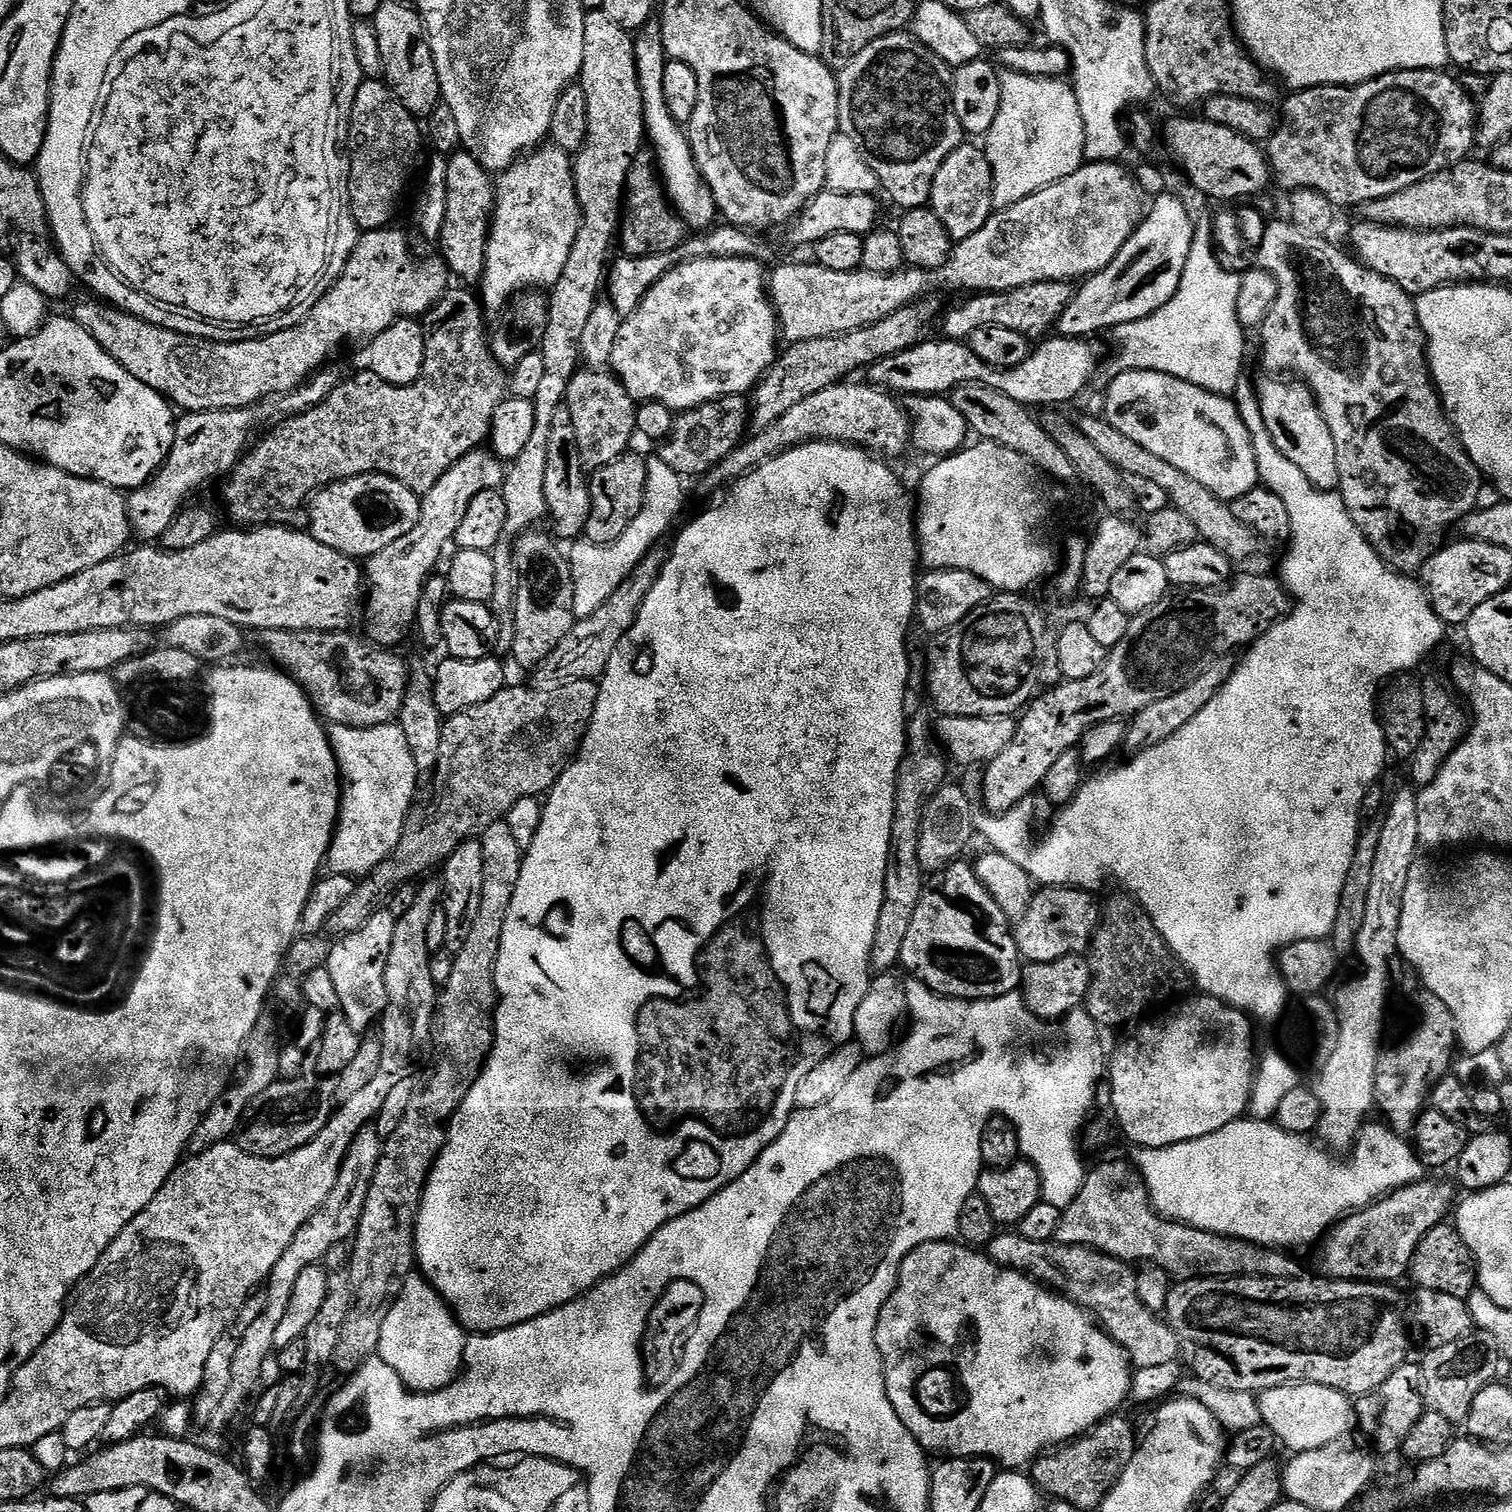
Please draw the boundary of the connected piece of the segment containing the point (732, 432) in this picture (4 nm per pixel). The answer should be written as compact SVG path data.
M747 395L727 396L681 412L672 421L672 433L659 445L658 459L679 476L703 478L745 439L750 428L750 400Z

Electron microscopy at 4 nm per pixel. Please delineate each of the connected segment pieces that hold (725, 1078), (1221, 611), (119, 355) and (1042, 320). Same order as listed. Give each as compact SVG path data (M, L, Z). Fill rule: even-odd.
M814 440L814 441L812 441L812 443L810 443L810 444L800 444L800 445L799 445L799 446L797 446L797 447L796 447L796 448L789 448L789 449L788 449L788 451L787 451L787 452L781 452L781 453L780 453L780 455L779 455L779 456L777 456L777 457L775 457L775 458L773 458L773 459L771 459L771 460L767 460L767 461L766 461L766 463L765 463L765 464L762 464L762 465L760 465L760 467L759 467L759 468L756 468L756 469L754 469L754 470L753 470L753 472L749 472L749 473L748 473L748 475L747 475L747 476L742 476L742 477L740 477L740 479L739 479L739 480L737 480L737 481L735 481L735 483L733 483L733 484L732 484L732 485L731 485L731 487L729 487L729 488L728 488L728 489L727 489L727 491L725 491L725 492L724 492L724 493L723 493L723 495L724 495L724 494L725 494L725 496L724 496L724 500L720 500L720 501L718 501L718 502L717 502L717 504L716 504L716 505L714 505L714 506L713 506L713 508L708 508L708 509L706 509L706 510L705 510L705 512L704 512L704 513L702 513L702 514L701 514L701 516L696 516L696 517L694 517L694 518L693 518L693 520L692 520L692 524L688 524L688 525L686 525L686 526L685 526L685 528L684 528L684 529L682 529L682 530L681 530L681 532L680 532L680 537L678 537L678 538L677 538L677 540L676 540L676 545L674 545L674 546L673 546L673 548L672 548L672 556L671 556L671 552L670 552L670 555L669 555L669 556L668 556L668 557L667 557L667 559L665 559L665 562L664 562L664 566L663 566L663 568L661 568L661 569L660 569L660 576L659 576L659 577L658 577L658 578L657 578L657 579L656 579L656 581L655 581L655 582L654 582L654 586L653 586L653 587L652 587L652 589L651 589L651 590L650 590L650 594L649 594L649 595L648 595L648 596L647 596L647 598L645 598L645 600L644 600L644 601L643 601L643 602L642 602L642 606L641 606L641 607L640 607L640 612L639 612L639 614L638 614L638 615L637 615L637 616L636 616L636 621L635 621L635 622L634 622L634 626L633 626L633 627L632 627L632 629L630 629L630 630L629 630L629 632L628 632L628 633L627 633L627 634L626 634L626 635L624 635L624 637L623 637L623 638L622 638L622 642L618 642L618 650L614 650L614 654L613 654L613 655L612 655L612 657L611 657L611 658L610 658L610 662L609 662L609 663L608 663L608 665L607 665L607 666L606 666L606 670L605 670L605 671L604 671L604 674L603 674L603 677L602 677L602 679L601 679L601 680L600 680L600 681L599 681L599 686L600 686L600 693L599 693L599 694L598 694L598 706L597 706L597 707L596 707L596 709L595 709L595 710L594 710L594 714L593 714L593 715L592 715L592 725L590 725L590 727L588 727L588 732L587 732L587 734L586 734L586 735L585 735L585 736L584 736L584 742L583 742L583 745L582 745L582 747L581 747L581 749L580 749L580 751L579 751L579 752L577 752L577 753L576 753L576 759L575 759L575 760L573 760L573 761L572 761L572 763L571 763L571 764L569 764L569 765L568 765L568 769L567 769L567 770L565 770L565 772L563 772L563 774L562 774L562 775L561 775L561 776L560 776L560 781L559 781L559 782L557 782L557 784L556 784L556 785L555 785L555 786L554 786L554 787L552 787L552 790L551 790L551 792L549 792L549 793L547 793L547 796L546 796L546 799L545 799L545 800L544 800L544 801L543 801L543 805L544 805L544 817L543 817L543 818L542 818L542 822L541 822L541 823L540 823L540 825L539 825L539 826L538 826L538 834L537 834L537 835L536 835L536 837L535 837L535 838L534 838L534 842L533 842L533 843L532 843L532 845L531 845L531 846L530 846L530 847L528 847L528 849L526 849L526 851L525 851L525 854L524 854L524 865L523 865L523 866L522 866L522 870L521 870L521 871L520 871L520 877L519 877L519 878L518 878L518 890L514 890L514 902L510 902L510 914L506 914L506 926L502 926L502 942L501 942L501 943L500 943L500 949L499 949L499 950L498 950L498 958L497 958L497 959L496 959L496 991L497 991L497 993L499 993L499 995L500 995L500 996L501 996L501 997L503 997L503 999L504 999L504 996L505 996L505 998L506 998L506 999L508 999L508 1000L516 1000L516 1001L514 1001L514 1002L513 1002L513 1004L508 1004L508 1005L506 1005L506 1006L505 1006L505 1008L504 1008L504 1005L503 1005L503 1008L502 1008L502 1018L500 1018L500 1019L497 1019L497 1021L496 1021L496 1023L495 1023L495 1025L494 1025L494 1028L495 1028L495 1032L494 1032L494 1043L493 1043L493 1045L492 1045L492 1047L491 1047L491 1049L490 1049L490 1055L489 1055L489 1056L488 1056L488 1057L487 1057L487 1060L486 1060L486 1067L485 1067L485 1068L484 1068L484 1069L483 1069L483 1071L481 1071L481 1073L480 1073L480 1075L479 1075L479 1076L477 1076L477 1077L476 1077L476 1079L475 1079L475 1080L473 1080L473 1081L472 1081L472 1083L471 1083L471 1085L470 1085L470 1087L469 1087L469 1090L468 1090L468 1092L467 1092L467 1093L466 1093L466 1095L464 1095L464 1101L463 1101L463 1102L461 1102L461 1103L460 1103L460 1107L459 1107L459 1109L458 1109L458 1110L457 1110L457 1111L455 1111L455 1112L453 1112L453 1113L452 1113L452 1122L451 1122L451 1124L449 1124L449 1125L448 1125L448 1127L447 1127L447 1129L446 1129L446 1139L445 1139L445 1141L444 1141L444 1148L443 1148L443 1149L442 1149L442 1150L441 1150L441 1152L440 1152L440 1157L438 1157L438 1158L437 1158L437 1159L436 1159L436 1164L435 1164L435 1165L434 1165L434 1166L433 1166L433 1167L432 1167L432 1173L431 1173L431 1174L430 1174L430 1175L429 1175L429 1176L428 1176L428 1184L427 1184L427 1185L426 1185L426 1186L425 1186L425 1187L424 1187L424 1197L423 1197L423 1198L422 1198L422 1202L421 1202L421 1203L420 1203L420 1213L419 1213L419 1214L418 1214L418 1218L417 1218L417 1219L416 1219L416 1264L417 1264L417 1265L418 1265L418 1268L419 1268L419 1271L420 1271L420 1272L421 1272L421 1273L422 1273L422 1275L423 1275L423 1277L424 1277L424 1279L425 1279L425 1280L427 1280L427 1281L428 1281L428 1283L429 1283L429 1284L432 1284L432 1285L433 1285L433 1286L434 1286L434 1290L435 1290L435 1291L436 1291L436 1293L438 1293L438 1294L439 1294L439 1295L440 1295L440 1296L441 1296L441 1298L442 1298L442 1299L443 1299L443 1300L446 1300L446 1301L447 1301L447 1302L448 1302L448 1304L449 1304L449 1305L450 1305L450 1306L451 1306L451 1307L452 1307L452 1311L453 1311L453 1312L455 1312L455 1313L456 1313L456 1319L457 1319L457 1320L459 1320L459 1321L460 1321L460 1323L461 1323L461 1324L463 1324L463 1325L464 1325L464 1327L465 1327L465 1329L467 1329L467 1331L468 1331L468 1332L469 1332L469 1333L472 1333L472 1334L483 1334L483 1333L485 1333L485 1332L501 1332L501 1331L502 1331L502 1330L506 1330L506 1329L507 1329L507 1328L513 1328L513 1327L514 1327L514 1326L518 1326L518 1325L519 1325L519 1324L521 1324L521 1323L522 1323L522 1322L530 1322L530 1321L531 1321L531 1320L533 1320L533 1319L534 1319L534 1318L538 1318L538 1317L539 1317L539 1316L545 1316L545 1314L547 1314L547 1313L548 1313L548 1312L551 1312L551 1311L552 1311L552 1309L554 1309L554 1308L561 1308L561 1307L562 1307L562 1306L566 1306L566 1305L567 1305L567 1304L569 1304L569 1303L570 1303L570 1302L574 1302L574 1301L575 1301L575 1300L577 1300L577 1299L578 1299L578 1298L579 1298L579 1296L582 1296L582 1295L584 1295L584 1293L585 1293L585 1292L588 1292L588 1291L589 1291L589 1290L591 1290L591 1289L592 1289L592 1288L594 1288L594 1287L596 1287L596 1285L597 1285L597 1284L599 1284L599 1283L600 1283L600 1281L602 1281L602 1280L604 1280L604 1279L605 1279L605 1278L606 1278L606 1277L608 1277L608 1276L613 1276L613 1274L615 1274L615 1272L618 1272L618 1271L620 1271L620 1269L621 1269L621 1268L624 1268L624 1267L625 1267L625 1266L626 1266L626 1265L627 1265L627 1264L629 1264L629 1263L630 1263L630 1262L631 1262L631 1260L633 1260L633 1258L635 1258L635 1257L636 1257L636 1256L637 1256L637 1254L638 1254L638 1253L639 1253L639 1252L640 1252L640 1251L642 1251L642 1250L643 1250L643 1248L644 1248L644 1247L646 1247L646 1246L647 1246L647 1244L648 1244L648 1243L649 1243L649 1242L650 1242L650 1238L654 1238L654 1234L658 1234L658 1230L662 1230L662 1229L663 1229L663 1228L665 1228L665 1227L666 1227L666 1226L667 1226L667 1225L668 1225L668 1223L669 1223L669 1222L671 1222L671 1220L676 1220L676 1219L677 1219L677 1218L678 1218L678 1217L680 1217L680 1216L685 1216L685 1214L687 1214L687 1213L688 1213L688 1212L689 1212L689 1211L690 1211L690 1210L694 1210L694 1209L695 1209L695 1208L697 1208L697 1207L698 1207L698 1206L702 1206L702 1205L703 1205L703 1204L704 1204L704 1203L705 1203L705 1202L706 1202L706 1201L708 1201L708 1200L709 1200L709 1199L710 1199L710 1198L714 1198L714 1194L718 1194L718 1193L719 1193L719 1192L721 1192L721 1190L723 1190L723 1188L724 1188L724 1187L725 1187L725 1186L727 1186L727 1185L728 1185L728 1184L729 1184L729 1183L730 1183L730 1182L734 1182L734 1181L735 1181L735 1180L736 1180L736 1179L738 1179L738 1177L739 1177L739 1176L741 1176L741 1175L742 1175L742 1174L746 1174L746 1170L750 1170L750 1166L751 1166L751 1165L752 1165L752 1164L753 1164L753 1162L755 1162L755 1161L756 1161L756 1159L758 1159L758 1158L759 1158L759 1156L761 1156L761 1154L762 1154L762 1153L763 1153L763 1152L764 1152L764 1151L766 1151L766 1150L767 1150L767 1148L769 1148L769 1146L770 1146L770 1145L772 1145L772 1144L773 1144L773 1143L774 1143L774 1142L775 1142L775 1141L776 1141L776 1139L777 1139L777 1138L778 1138L778 1137L780 1137L780 1135L781 1135L781 1134L782 1134L782 1130L786 1130L786 1126L787 1126L787 1125L788 1125L788 1120L789 1120L789 1118L790 1118L790 1117L792 1117L792 1114L793 1114L793 1112L795 1112L795 1111L797 1111L797 1107L796 1107L796 1099L797 1099L797 1098L798 1098L798 1086L802 1086L802 1082L806 1082L806 1078L807 1078L807 1077L808 1077L808 1075L809 1075L809 1074L810 1074L810 1070L814 1070L814 1069L815 1069L815 1068L816 1068L816 1067L818 1067L818 1066L819 1066L819 1065L820 1065L820 1063L822 1063L822 1061L824 1061L824 1059L826 1059L826 1058L827 1058L827 1056L828 1056L828 1054L829 1054L829 1051L830 1051L830 1049L832 1049L832 1050L835 1050L835 1049L837 1049L837 1048L840 1048L840 1047L841 1047L841 1046L842 1046L842 1045L844 1045L844 1044L846 1044L846 1043L849 1043L849 1041L851 1041L851 1040L852 1040L852 1039L853 1039L853 1036L854 1036L854 1014L855 1014L855 1013L856 1013L856 1011L857 1011L857 1010L858 1010L858 1006L859 1006L859 1005L860 1005L860 1003L861 1003L861 1002L862 1002L862 998L863 998L863 997L864 997L864 995L865 995L865 994L866 994L866 993L868 993L868 986L869 986L869 983L870 983L870 975L869 975L869 976L868 976L868 972L869 972L869 973L870 973L870 965L871 965L871 963L872 963L872 947L873 947L873 946L874 946L874 930L878 930L878 914L879 914L879 913L880 913L880 911L881 911L881 910L882 910L882 902L883 902L883 901L884 901L884 879L885 879L885 878L886 878L886 870L887 870L887 869L888 869L888 858L889 858L889 856L891 856L891 855L892 855L892 847L891 847L891 846L890 846L890 834L891 834L891 833L892 833L892 823L893 823L893 822L894 822L894 806L895 806L895 805L896 805L896 780L897 780L897 778L898 778L898 777L900 777L900 763L901 763L901 762L903 762L903 761L904 761L904 750L905 750L905 747L906 747L906 745L907 745L907 743L908 743L908 734L907 734L907 731L906 731L906 715L905 715L905 716L904 716L904 703L906 703L906 702L907 702L907 700L908 700L908 644L907 644L907 640L908 640L908 627L910 627L910 626L911 626L911 624L914 624L914 617L915 617L915 615L916 615L916 582L917 582L917 579L918 579L918 571L917 571L917 572L916 572L916 564L917 564L917 568L918 568L918 545L917 545L917 542L916 542L916 510L915 510L915 507L914 507L914 496L913 496L913 493L912 493L912 496L911 496L911 494L910 494L910 493L908 493L908 492L907 492L907 490L906 490L906 489L904 489L904 484L903 484L903 482L902 482L902 481L900 481L900 480L899 480L899 478L898 478L898 477L896 477L896 476L895 476L895 474L894 474L894 473L892 473L892 472L891 472L891 470L890 470L890 469L888 469L888 468L887 468L887 466L886 466L886 465L884 465L884 464L887 464L887 463L885 463L885 461L884 461L884 460L883 460L883 459L880 459L880 458L877 458L877 457L876 457L876 456L875 456L875 455L873 455L873 453L871 453L871 452L866 452L866 451L864 451L864 449L863 449L863 448L856 448L856 447L855 447L855 446L853 446L853 445L852 445L852 444L837 444L837 443L835 443L835 442L833 442L833 441L831 441L831 440ZM540 999L544 999L544 1008L543 1008L543 1006L542 1006L542 1005L540 1005L540 1004L539 1004L539 1000L540 1000Z
M1239 576L1219 590L1190 588L1173 591L1150 610L1129 619L1126 638L1111 648L1103 666L1090 674L1090 678L1064 680L1049 692L1041 691L1019 717L1014 742L1010 742L1010 746L1006 746L1006 750L1002 750L1002 754L998 754L998 758L991 760L983 769L987 811L999 814L1025 803L1031 792L1041 791L1046 773L1054 767L1054 762L1058 762L1066 750L1076 748L1086 730L1102 722L1134 717L1146 710L1146 706L1158 702L1158 698L1166 698L1182 690L1182 686L1190 686L1198 674L1214 666L1214 662L1225 659L1231 648L1247 649L1288 615L1294 601L1277 577L1275 580L1272 576Z
M389 226L379 228L376 232L365 232L357 239L349 261L331 285L332 289L319 297L317 305L300 325L281 332L269 331L268 336L261 340L232 340L227 344L224 340L204 340L203 335L178 334L174 330L154 326L120 308L114 308L107 302L78 305L74 319L88 331L94 342L98 342L98 346L102 346L102 350L106 350L106 354L110 354L110 358L114 358L114 362L134 374L138 382L160 393L177 409L184 412L229 412L235 408L251 408L269 398L296 391L311 376L321 371L343 344L363 345L382 334L382 330L390 327L395 320L423 317L450 291L448 280L450 273L443 259L436 258L419 264L412 257L412 248L407 238L396 226Z
M1059 280L1058 282L1038 282L1030 286L1018 286L1009 292L981 292L979 294L969 295L961 304L956 304L952 309L945 311L942 316L942 324L944 320L943 339L958 340L961 342L971 341L974 330L982 330L990 326L998 326L1002 330L1014 330L1018 334L1029 338L1043 337L1045 334L1051 333L1051 328L1060 320L1060 315L1064 311L1069 311L1070 305L1074 300L1074 288L1071 283Z

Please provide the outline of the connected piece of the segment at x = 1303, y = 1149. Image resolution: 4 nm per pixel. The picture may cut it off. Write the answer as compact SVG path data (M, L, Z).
M1241 1118L1235 1124L1227 1124L1222 1130L1197 1140L1169 1148L1137 1151L1134 1163L1148 1187L1148 1198L1153 1208L1161 1216L1219 1236L1245 1240L1259 1248L1293 1250L1304 1248L1307 1244L1315 1245L1324 1239L1329 1228L1336 1227L1351 1212L1366 1208L1389 1192L1415 1184L1426 1176L1425 1166L1416 1157L1415 1147L1384 1122L1365 1123L1351 1149L1352 1160L1344 1160L1348 1158L1333 1154L1315 1139L1290 1134L1275 1122L1259 1124L1248 1119Z

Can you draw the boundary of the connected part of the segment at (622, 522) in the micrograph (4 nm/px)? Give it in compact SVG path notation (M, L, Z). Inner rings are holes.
M629 450L614 462L595 469L591 473L588 493L590 494L590 518L584 527L584 536L592 544L613 544L626 534L630 522L638 518L642 502L646 498L646 466L648 460L635 450Z

